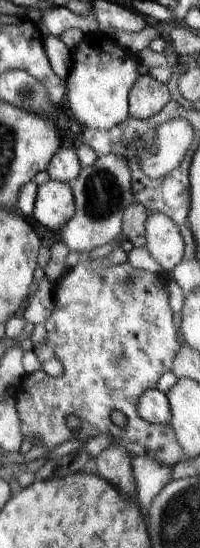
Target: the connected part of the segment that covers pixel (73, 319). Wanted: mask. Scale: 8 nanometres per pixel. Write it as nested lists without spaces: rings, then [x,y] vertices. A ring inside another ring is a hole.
[[[81,258],[78,264],[64,272],[54,285],[54,308],[45,324],[46,342],[36,346],[33,351],[40,364],[54,358],[58,360],[62,364],[63,372],[58,377],[52,377],[44,369],[40,369],[28,374],[26,379],[17,385],[16,412],[20,418],[22,440],[31,439],[31,446],[56,448],[70,440],[86,442],[94,436],[108,434],[114,441],[112,445],[124,448],[130,456],[148,456],[172,468],[184,459],[184,452],[178,446],[172,426],[146,422],[138,416],[138,401],[142,392],[157,388],[160,376],[172,370],[172,360],[182,346],[182,339],[178,337],[177,316],[170,308],[166,279],[157,273],[133,268],[128,261],[114,266],[102,266],[100,259]],[[128,280],[132,281],[134,286],[126,287],[125,282]],[[54,396],[60,408],[58,412],[62,412],[62,416],[74,414],[82,422],[82,428],[70,430],[68,426],[64,426],[66,418],[54,418]],[[115,410],[126,416],[128,422],[124,428],[112,421],[111,414]]]

